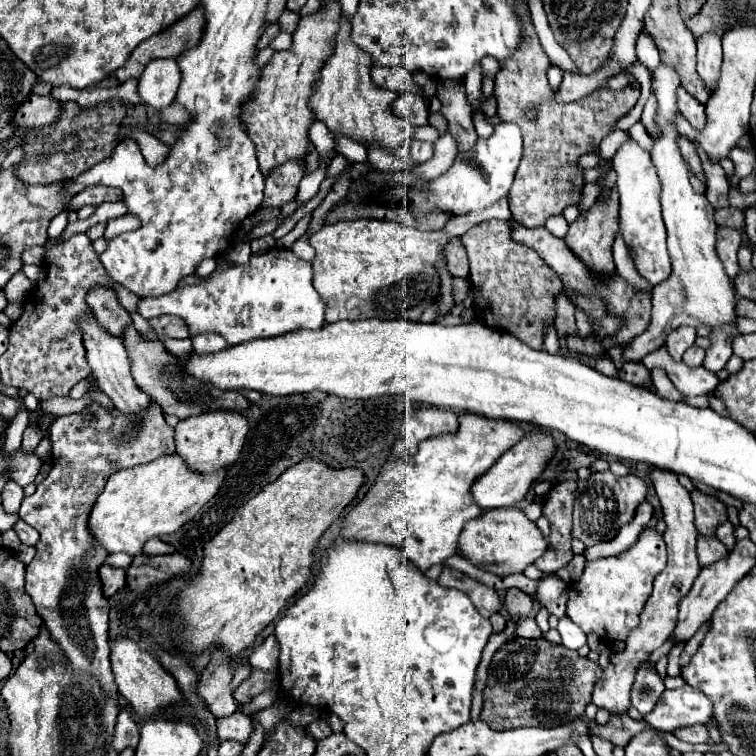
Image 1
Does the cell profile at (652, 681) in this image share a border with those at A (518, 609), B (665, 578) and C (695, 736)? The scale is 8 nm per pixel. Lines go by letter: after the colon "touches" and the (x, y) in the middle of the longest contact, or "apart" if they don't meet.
A: apart
B: touches (633, 682)
C: apart

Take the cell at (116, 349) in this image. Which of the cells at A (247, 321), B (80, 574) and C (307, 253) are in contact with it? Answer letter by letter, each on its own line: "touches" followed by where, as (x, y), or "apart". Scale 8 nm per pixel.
A: apart
B: touches (132, 412)
C: apart

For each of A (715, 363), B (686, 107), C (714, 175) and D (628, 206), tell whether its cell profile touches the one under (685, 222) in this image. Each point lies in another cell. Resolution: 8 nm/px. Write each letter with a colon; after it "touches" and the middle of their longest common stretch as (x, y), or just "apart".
A: touches (723, 325)
B: touches (676, 99)
C: touches (709, 202)
D: touches (662, 219)

